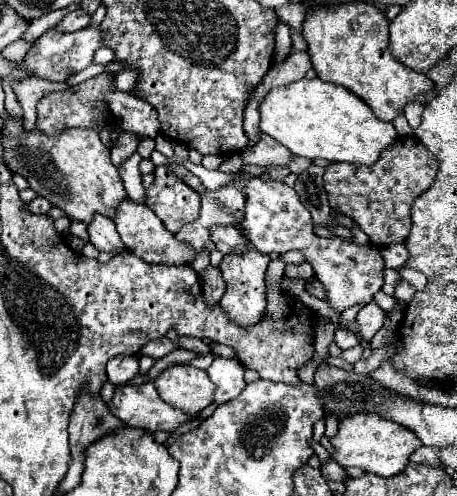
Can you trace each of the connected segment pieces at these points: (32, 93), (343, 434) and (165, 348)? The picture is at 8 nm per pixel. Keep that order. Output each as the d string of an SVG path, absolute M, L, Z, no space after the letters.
M36 76L20 80L20 82L12 82L14 94L18 98L18 102L24 108L24 130L30 132L36 126L36 104L42 96L56 92L56 90L66 90L70 88L64 82L48 82L48 80L40 80Z
M346 416L340 420L338 432L334 438L330 438L334 454L332 460L336 460L340 466L350 468L358 466L364 472L390 478L402 468L406 468L408 458L414 450L418 450L422 444L418 444L418 438L414 432L406 432L406 428L398 428L392 420L378 420L378 416Z
M162 338L162 340L154 340L154 342L148 342L146 348L142 348L142 354L148 354L152 358L162 358L166 356L168 352L172 352L176 348L176 344L172 344L168 338Z

